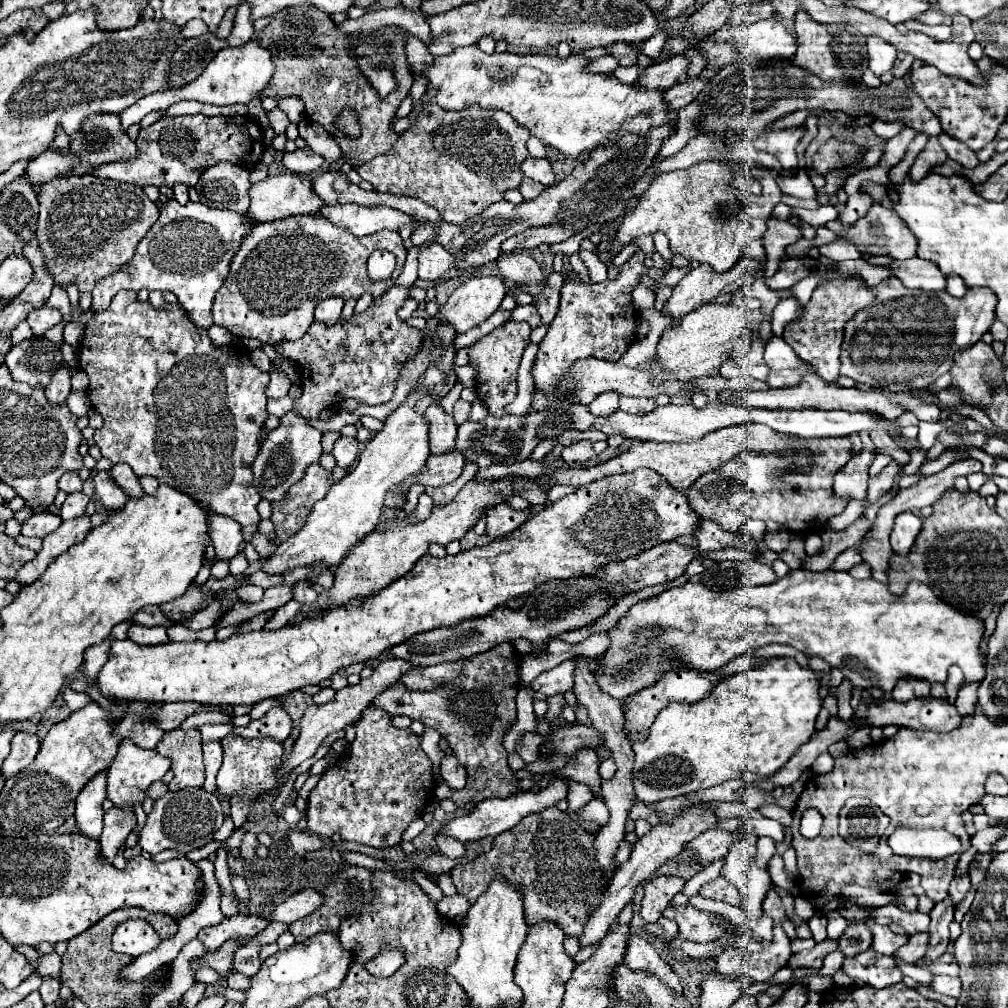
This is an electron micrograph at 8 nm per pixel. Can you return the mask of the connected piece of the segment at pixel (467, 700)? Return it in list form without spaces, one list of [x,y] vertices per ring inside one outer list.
[[[500,643],[494,649],[472,657],[472,663],[464,667],[464,679],[460,679],[460,683],[430,693],[412,691],[406,689],[402,683],[396,683],[396,687],[388,687],[388,691],[372,701],[376,707],[388,711],[390,715],[408,715],[412,719],[420,719],[424,725],[434,727],[444,739],[448,739],[450,749],[468,771],[468,783],[462,791],[452,791],[444,783],[438,785],[438,801],[452,799],[456,807],[462,809],[472,799],[506,799],[522,791],[516,775],[506,763],[508,751],[502,745],[506,731],[516,723],[514,697],[520,689],[518,665],[520,655],[514,645]]]

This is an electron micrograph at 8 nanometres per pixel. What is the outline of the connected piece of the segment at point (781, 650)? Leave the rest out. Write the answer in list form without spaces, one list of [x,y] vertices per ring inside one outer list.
[[[766,645],[766,647],[760,647],[756,651],[750,651],[752,655],[756,657],[792,657],[792,659],[798,659],[798,663],[804,668],[809,668],[806,657],[794,649],[794,647],[788,647],[788,645]]]

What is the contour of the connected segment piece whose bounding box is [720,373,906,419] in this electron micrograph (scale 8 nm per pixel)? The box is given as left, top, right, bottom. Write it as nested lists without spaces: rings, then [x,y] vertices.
[[[808,373],[798,385],[784,387],[784,389],[770,389],[770,391],[744,391],[744,393],[720,393],[722,397],[728,397],[730,403],[748,407],[748,409],[800,409],[800,407],[812,407],[812,409],[844,409],[844,411],[874,411],[888,419],[898,419],[906,409],[898,403],[892,403],[882,391],[860,391],[860,389],[844,389],[834,383],[826,383],[816,373]]]

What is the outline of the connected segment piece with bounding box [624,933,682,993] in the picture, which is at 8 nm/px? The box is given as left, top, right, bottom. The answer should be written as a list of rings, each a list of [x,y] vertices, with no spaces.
[[[630,933],[628,935],[624,963],[628,967],[632,967],[634,971],[636,969],[652,971],[654,975],[658,975],[660,979],[664,979],[664,983],[668,983],[668,987],[672,987],[676,993],[682,993],[680,979],[674,975],[674,971],[670,969],[670,965],[658,955],[656,947],[652,943],[648,943],[644,937],[638,937],[638,933]]]

